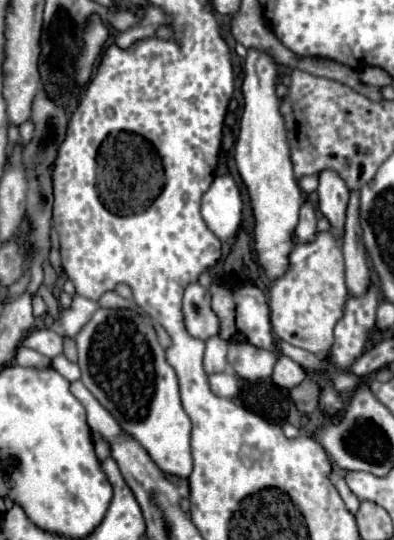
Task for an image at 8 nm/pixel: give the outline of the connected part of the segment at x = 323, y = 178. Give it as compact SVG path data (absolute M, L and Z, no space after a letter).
M327 169L319 173L319 209L331 223L331 233L335 237L343 235L343 221L345 221L345 207L349 201L349 189L343 183L341 175Z

